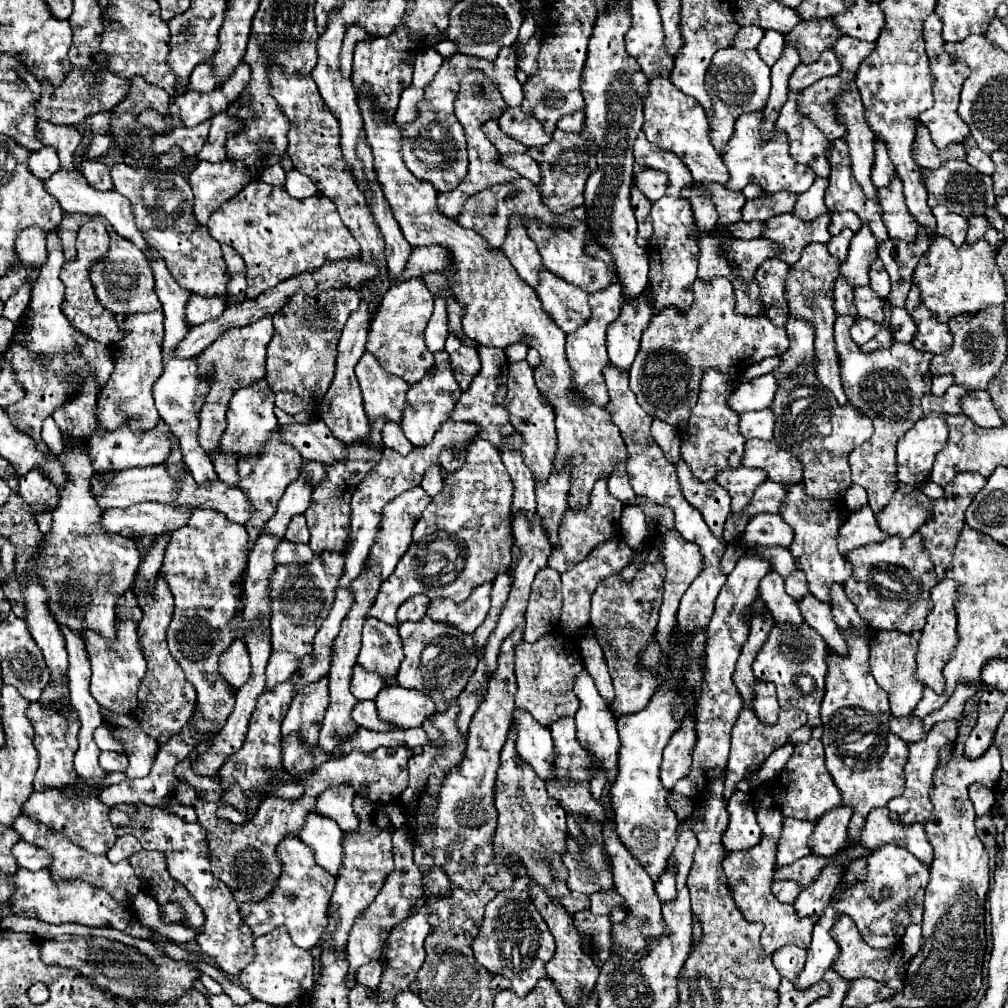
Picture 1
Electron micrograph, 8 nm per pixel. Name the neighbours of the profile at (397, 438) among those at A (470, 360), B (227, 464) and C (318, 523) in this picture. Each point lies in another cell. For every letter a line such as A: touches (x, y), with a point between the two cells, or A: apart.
A: apart
B: apart
C: touches (381, 435)

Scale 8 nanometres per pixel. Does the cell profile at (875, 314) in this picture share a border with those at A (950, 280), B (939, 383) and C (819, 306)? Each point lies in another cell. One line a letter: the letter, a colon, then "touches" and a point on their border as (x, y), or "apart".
A: apart
B: apart
C: apart

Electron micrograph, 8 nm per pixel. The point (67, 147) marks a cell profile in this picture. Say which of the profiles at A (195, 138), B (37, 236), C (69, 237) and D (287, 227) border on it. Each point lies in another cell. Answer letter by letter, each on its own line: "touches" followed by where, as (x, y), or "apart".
A: apart
B: apart
C: apart
D: apart

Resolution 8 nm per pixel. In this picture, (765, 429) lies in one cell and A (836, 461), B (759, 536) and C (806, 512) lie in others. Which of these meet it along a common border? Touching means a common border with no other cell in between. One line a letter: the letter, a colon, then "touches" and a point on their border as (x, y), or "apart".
A: touches (774, 421)
B: apart
C: apart

